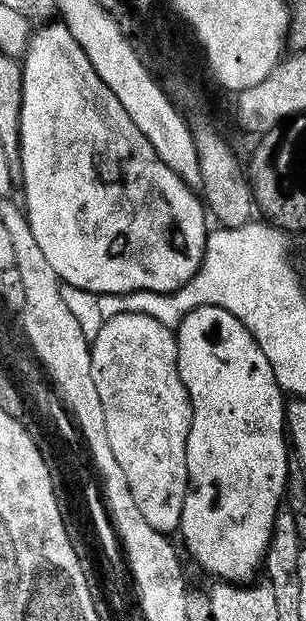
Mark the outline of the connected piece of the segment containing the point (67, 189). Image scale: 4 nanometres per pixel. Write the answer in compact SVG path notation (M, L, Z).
M61 23L46 25L42 30L35 32L30 38L30 44L26 47L22 66L22 83L24 95L22 96L22 110L20 111L20 147L22 148L22 163L20 172L20 189L26 192L26 205L24 212L28 223L32 227L32 235L36 237L36 243L44 251L44 259L48 259L52 271L56 271L59 281L63 285L80 287L84 291L95 295L121 295L124 293L175 293L187 288L190 282L197 278L202 270L202 261L206 257L206 238L208 228L208 210L203 198L191 186L185 185L156 155L152 143L144 139L144 131L128 119L128 111L120 107L120 99L108 91L104 79L96 75L96 67L88 63L88 55L84 55L84 47L72 39L72 31Z

